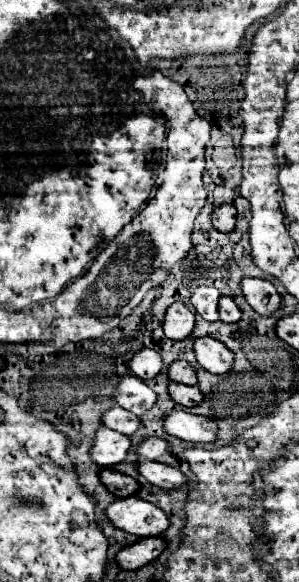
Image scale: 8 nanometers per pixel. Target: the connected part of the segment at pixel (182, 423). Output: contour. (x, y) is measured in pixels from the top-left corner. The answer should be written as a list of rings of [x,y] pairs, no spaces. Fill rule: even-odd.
[[[171,412],[165,416],[165,430],[195,444],[213,444],[217,440],[217,422],[213,418],[195,416],[187,412]]]

